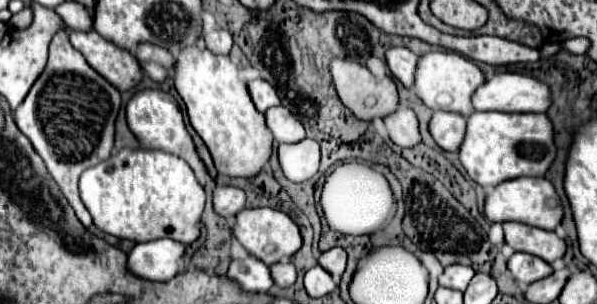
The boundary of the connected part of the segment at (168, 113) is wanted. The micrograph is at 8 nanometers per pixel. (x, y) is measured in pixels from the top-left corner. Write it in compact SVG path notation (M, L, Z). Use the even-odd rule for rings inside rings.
M141 89L137 91L127 107L125 107L125 115L127 115L127 123L129 123L129 129L135 133L135 137L139 139L141 147L147 147L147 149L161 149L161 151L169 151L173 155L179 155L183 157L193 169L195 169L195 175L199 179L199 183L205 187L207 185L207 171L205 171L205 165L203 161L199 159L197 151L195 151L195 145L191 141L191 135L187 133L185 129L185 123L183 123L183 115L181 115L181 109L179 109L179 103L175 101L175 97L167 91L161 91L161 89Z

